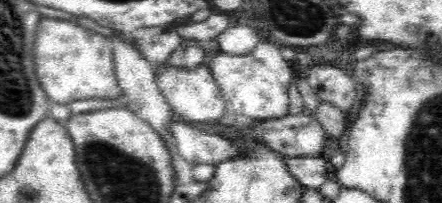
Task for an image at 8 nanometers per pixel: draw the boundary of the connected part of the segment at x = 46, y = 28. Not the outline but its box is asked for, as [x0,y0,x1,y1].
[34,19,123,104]

